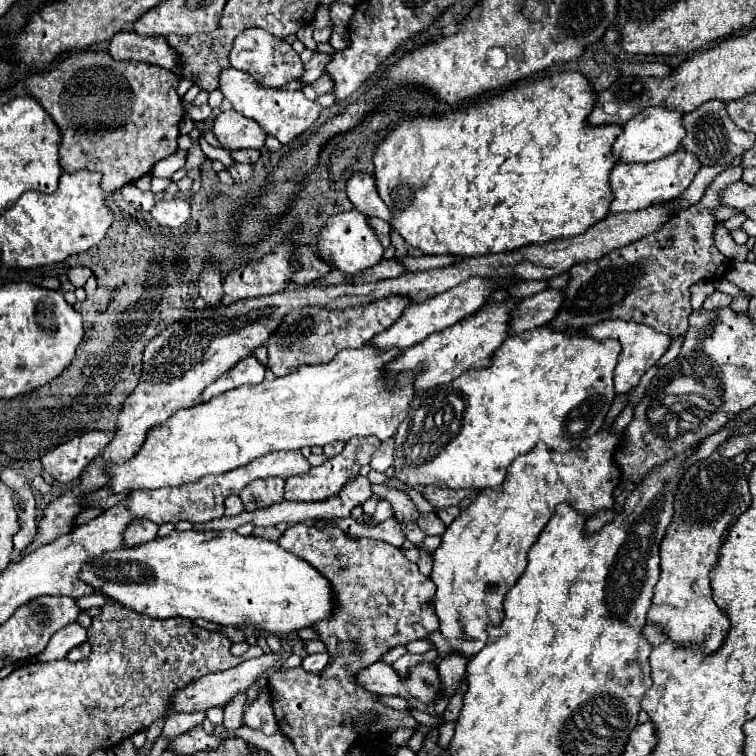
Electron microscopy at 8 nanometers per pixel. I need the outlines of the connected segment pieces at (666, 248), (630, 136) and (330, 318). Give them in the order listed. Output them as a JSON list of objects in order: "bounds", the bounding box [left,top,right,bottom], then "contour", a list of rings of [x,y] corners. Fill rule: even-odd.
[{"bounds":[547,168,743,336],"contour":[[[729,168],[729,170],[721,172],[715,178],[715,182],[707,188],[700,202],[693,204],[687,210],[681,210],[659,232],[649,234],[649,236],[641,238],[639,242],[633,242],[621,250],[613,250],[613,254],[607,254],[605,258],[601,258],[597,262],[585,262],[585,266],[573,266],[573,270],[569,274],[571,276],[569,284],[563,288],[565,300],[557,312],[557,318],[553,318],[547,326],[553,330],[567,330],[567,328],[581,328],[585,324],[593,324],[599,320],[621,318],[621,320],[645,322],[645,324],[653,326],[655,330],[661,330],[663,334],[669,334],[669,336],[685,334],[687,318],[691,314],[689,286],[693,286],[695,282],[701,282],[701,280],[720,280],[731,268],[731,262],[727,262],[727,258],[715,246],[713,234],[717,228],[717,220],[713,216],[713,210],[721,206],[719,192],[723,188],[727,188],[729,184],[741,180],[741,174],[743,174],[743,168]]]},{"bounds":[613,106,685,164],"contour":[[[665,106],[641,110],[623,126],[623,132],[617,136],[613,144],[613,156],[617,158],[617,162],[635,164],[635,162],[655,162],[659,158],[673,154],[675,150],[679,150],[679,144],[685,136],[681,118],[683,114],[679,110],[669,110]]]},{"bounds":[269,296,409,376],"contour":[[[391,296],[381,298],[369,306],[357,306],[357,308],[345,308],[345,310],[325,310],[325,308],[313,308],[303,306],[301,310],[293,310],[285,322],[281,322],[281,328],[277,334],[273,334],[273,340],[269,340],[269,368],[275,376],[287,376],[295,372],[303,364],[327,364],[335,358],[339,350],[345,348],[361,348],[367,340],[371,340],[375,334],[389,328],[409,306],[409,300],[403,296]]]}]

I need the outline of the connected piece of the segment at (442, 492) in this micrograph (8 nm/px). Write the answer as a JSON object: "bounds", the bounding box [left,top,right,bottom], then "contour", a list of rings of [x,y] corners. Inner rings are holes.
{"bounds":[423,486,473,508],"contour":[[[427,486],[423,490],[423,498],[433,508],[457,506],[465,496],[471,496],[471,494],[473,494],[473,490],[445,490],[445,488],[435,488],[435,486]]]}

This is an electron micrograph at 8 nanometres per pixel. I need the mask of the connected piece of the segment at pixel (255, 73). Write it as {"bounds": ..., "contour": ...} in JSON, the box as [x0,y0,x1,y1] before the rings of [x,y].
{"bounds":[229,28,305,88],"contour":[[[247,28],[241,34],[237,34],[229,60],[233,68],[249,72],[257,82],[261,82],[267,88],[285,86],[293,80],[299,80],[305,72],[305,64],[301,62],[299,54],[291,48],[291,44],[285,42],[283,38],[273,36],[271,32],[263,28]]]}

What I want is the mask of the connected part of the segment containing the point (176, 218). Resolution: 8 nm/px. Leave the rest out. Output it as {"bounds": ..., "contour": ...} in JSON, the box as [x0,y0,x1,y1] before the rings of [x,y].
{"bounds":[151,198,191,228],"contour":[[[179,198],[161,200],[151,210],[153,220],[157,220],[161,226],[169,226],[169,228],[179,228],[181,224],[185,224],[189,220],[189,214],[191,214],[189,202],[179,200]]]}

